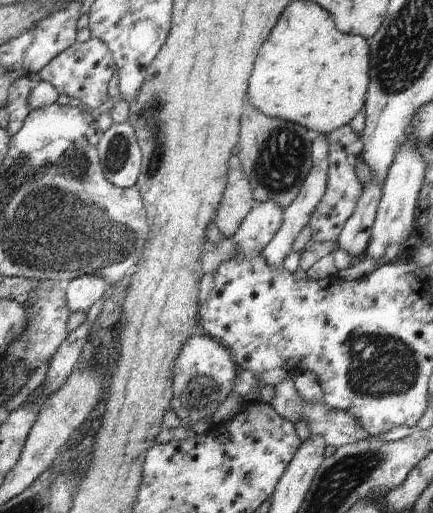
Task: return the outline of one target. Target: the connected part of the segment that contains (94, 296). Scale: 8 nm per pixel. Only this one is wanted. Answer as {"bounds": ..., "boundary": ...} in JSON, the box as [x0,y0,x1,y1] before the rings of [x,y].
{"bounds":[65,275,110,312],"boundary":[[[83,275],[70,280],[65,289],[65,298],[71,312],[87,311],[98,301],[102,299],[104,292],[110,287],[110,284],[104,278]]]}

